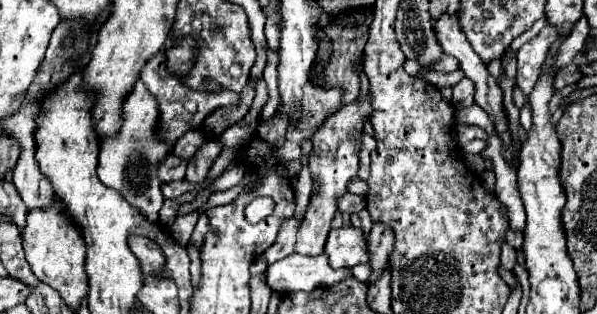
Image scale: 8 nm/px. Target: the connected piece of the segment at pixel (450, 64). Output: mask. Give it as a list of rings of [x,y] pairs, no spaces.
[[[442,55],[444,59],[438,61],[438,65],[432,65],[432,67],[422,67],[424,71],[442,71],[442,73],[450,73],[450,71],[456,71],[458,69],[458,61],[450,55]]]

